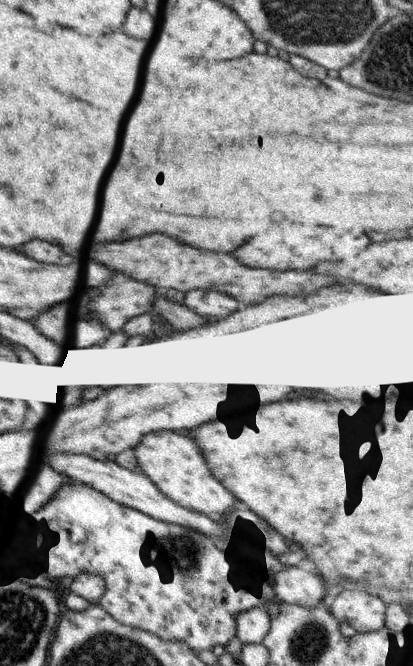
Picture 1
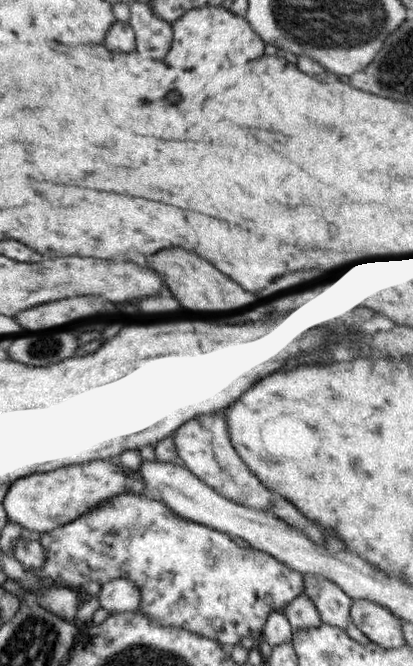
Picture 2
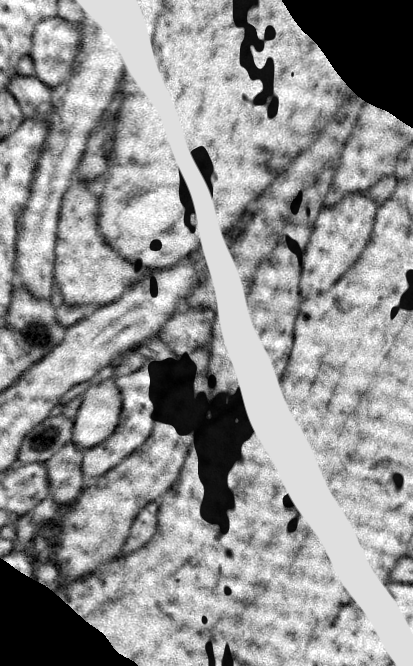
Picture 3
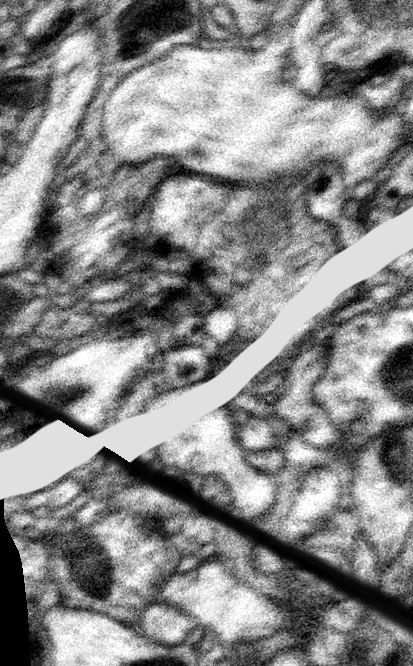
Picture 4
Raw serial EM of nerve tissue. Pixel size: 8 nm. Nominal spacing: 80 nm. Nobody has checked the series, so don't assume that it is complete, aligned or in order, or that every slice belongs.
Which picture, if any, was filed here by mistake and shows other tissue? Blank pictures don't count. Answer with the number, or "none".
4

